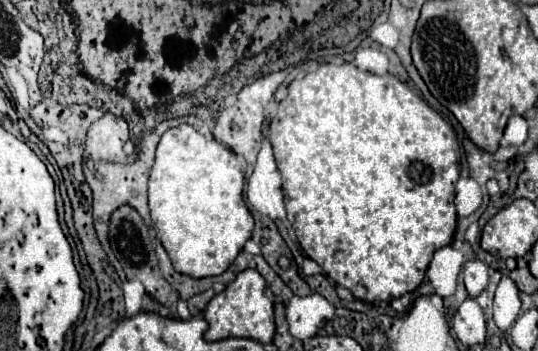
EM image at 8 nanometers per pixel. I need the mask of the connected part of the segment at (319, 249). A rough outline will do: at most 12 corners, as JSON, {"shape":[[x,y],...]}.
{"shape":[[320,64],[268,140],[308,258],[366,302],[452,242],[454,130]]}

